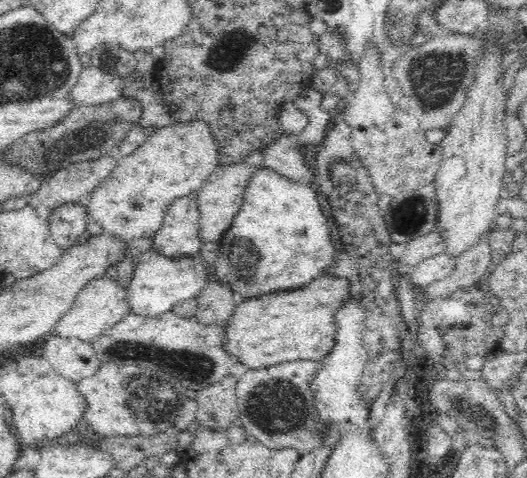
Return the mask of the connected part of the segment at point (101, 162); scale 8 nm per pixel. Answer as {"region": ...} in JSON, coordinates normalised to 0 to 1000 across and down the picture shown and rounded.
{"region":[[[194,324],[194,328],[186,328],[186,333],[175,337],[125,343],[123,349],[99,360],[99,366],[83,379],[83,385],[76,387],[76,395],[53,418],[55,427],[89,464],[95,458],[95,446],[118,429],[133,425],[161,427],[167,421],[167,412],[176,404],[178,391],[186,383],[194,383],[201,370],[209,370],[213,356],[220,349],[224,328]]]}

